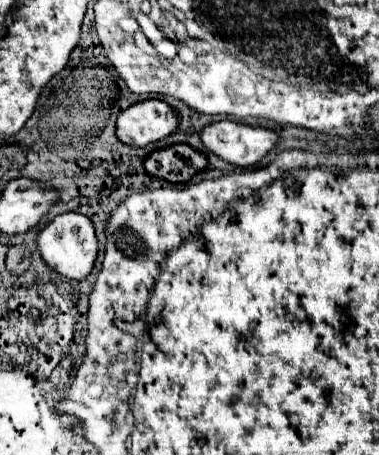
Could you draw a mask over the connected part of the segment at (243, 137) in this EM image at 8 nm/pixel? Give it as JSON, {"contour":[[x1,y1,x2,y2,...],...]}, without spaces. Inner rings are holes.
{"contour":[[222,120,202,128,200,140,206,150,236,166,254,166,276,146,278,136,266,128]]}

